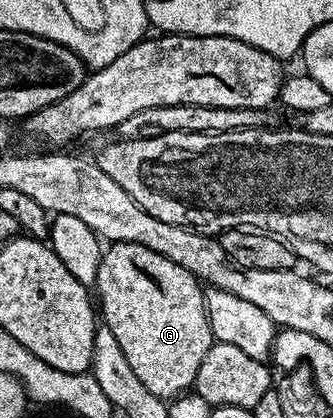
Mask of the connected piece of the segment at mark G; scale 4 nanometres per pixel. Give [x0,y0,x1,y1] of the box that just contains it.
[94,243,214,401]

